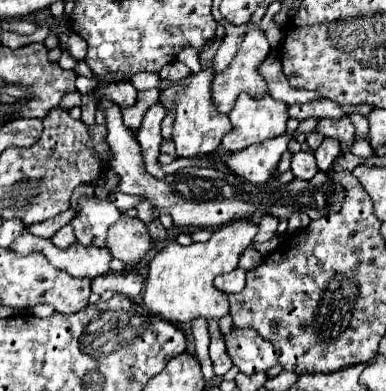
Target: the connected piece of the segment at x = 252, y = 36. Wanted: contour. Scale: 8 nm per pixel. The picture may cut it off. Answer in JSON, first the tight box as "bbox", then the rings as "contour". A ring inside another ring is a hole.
{"bbox":[211,24,269,114],"contour":[[[259,24],[249,26],[247,34],[245,34],[245,38],[243,38],[243,42],[241,42],[235,58],[233,58],[233,62],[227,66],[227,70],[223,70],[223,74],[219,74],[217,78],[213,78],[213,82],[211,82],[211,94],[213,94],[211,98],[213,98],[215,108],[221,114],[229,114],[233,110],[235,100],[239,98],[241,92],[249,94],[251,98],[263,98],[269,92],[269,86],[267,86],[265,78],[257,72],[259,64],[267,58],[267,54],[269,54],[269,42],[267,42],[263,30],[259,28]]]}

